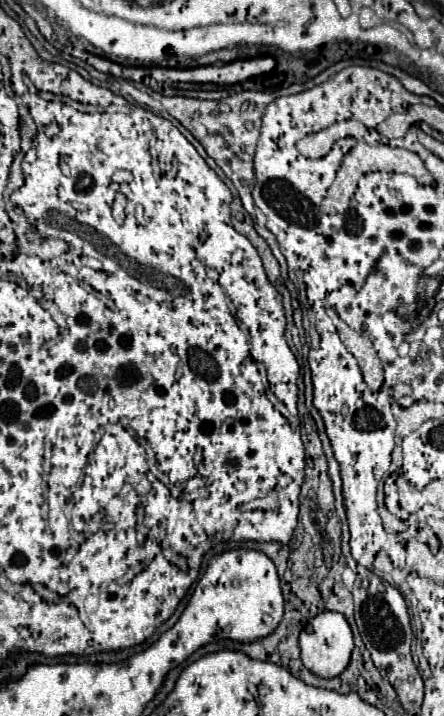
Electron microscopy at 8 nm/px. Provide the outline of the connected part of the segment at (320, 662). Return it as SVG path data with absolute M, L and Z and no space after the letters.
M320 612L316 614L300 632L300 650L302 650L302 662L304 666L322 678L334 678L344 672L344 668L350 662L350 654L354 650L352 642L352 630L346 618L338 612Z

